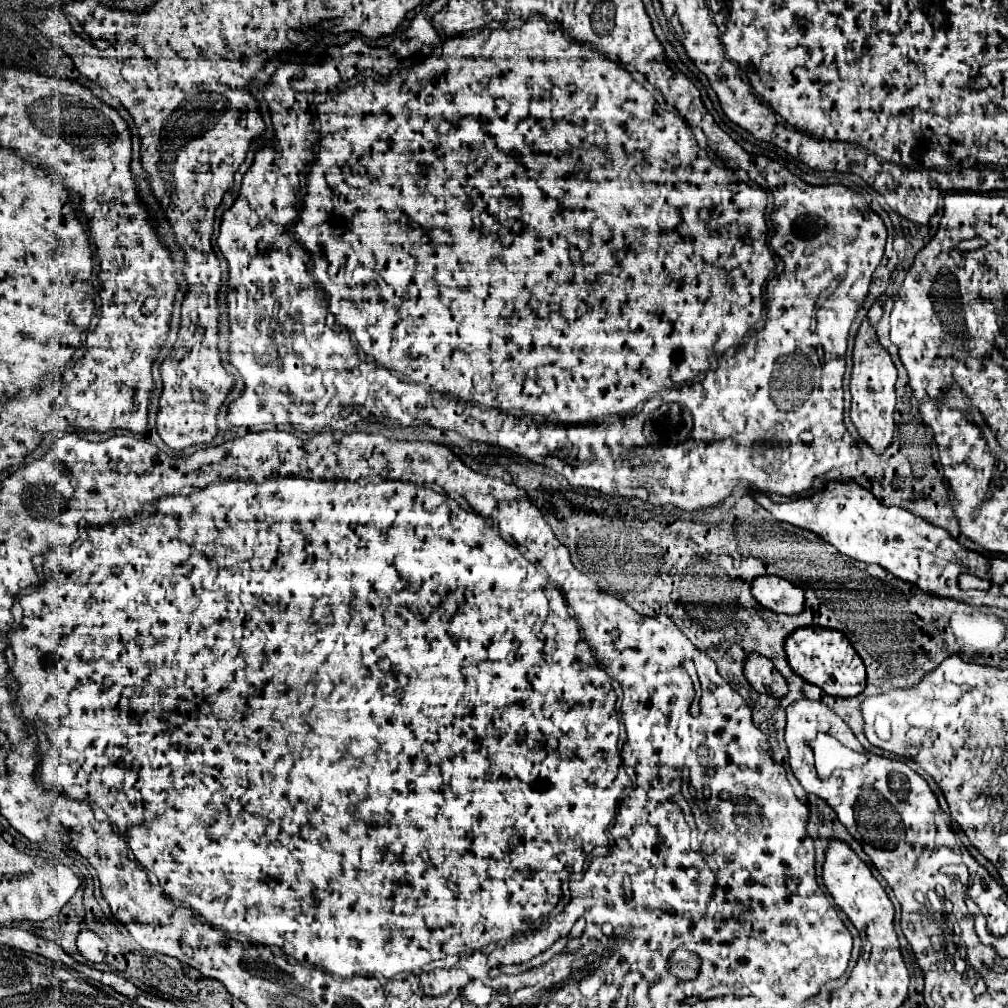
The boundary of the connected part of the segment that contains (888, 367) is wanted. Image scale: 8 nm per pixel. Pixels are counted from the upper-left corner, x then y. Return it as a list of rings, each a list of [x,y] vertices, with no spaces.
[[[863,321],[863,325],[857,331],[853,353],[853,368],[850,378],[851,407],[850,418],[857,427],[861,439],[873,447],[877,455],[881,455],[893,441],[895,433],[895,381],[897,381],[897,369],[889,357],[889,353],[879,345],[875,329]]]

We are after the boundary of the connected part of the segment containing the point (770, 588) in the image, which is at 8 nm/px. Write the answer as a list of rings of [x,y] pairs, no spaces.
[[[765,575],[753,583],[755,599],[773,613],[799,615],[805,611],[805,591],[783,577]]]

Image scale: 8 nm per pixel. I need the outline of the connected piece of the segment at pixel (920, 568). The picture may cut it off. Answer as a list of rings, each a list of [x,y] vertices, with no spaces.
[[[827,483],[825,491],[787,503],[773,503],[765,497],[765,509],[777,521],[809,529],[823,541],[831,543],[839,553],[863,563],[877,563],[893,577],[917,585],[935,597],[955,601],[979,597],[981,603],[993,607],[997,601],[1005,601],[999,593],[987,595],[981,591],[959,591],[959,587],[955,587],[955,579],[961,573],[959,543],[945,529],[933,527],[905,509],[883,507],[867,489],[855,483]]]

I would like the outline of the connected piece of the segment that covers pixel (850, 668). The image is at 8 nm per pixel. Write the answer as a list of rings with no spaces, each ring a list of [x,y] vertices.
[[[803,627],[787,637],[785,653],[791,669],[797,675],[821,687],[831,697],[843,697],[843,699],[857,697],[865,689],[867,683],[865,665],[841,631],[823,629],[823,627]]]

